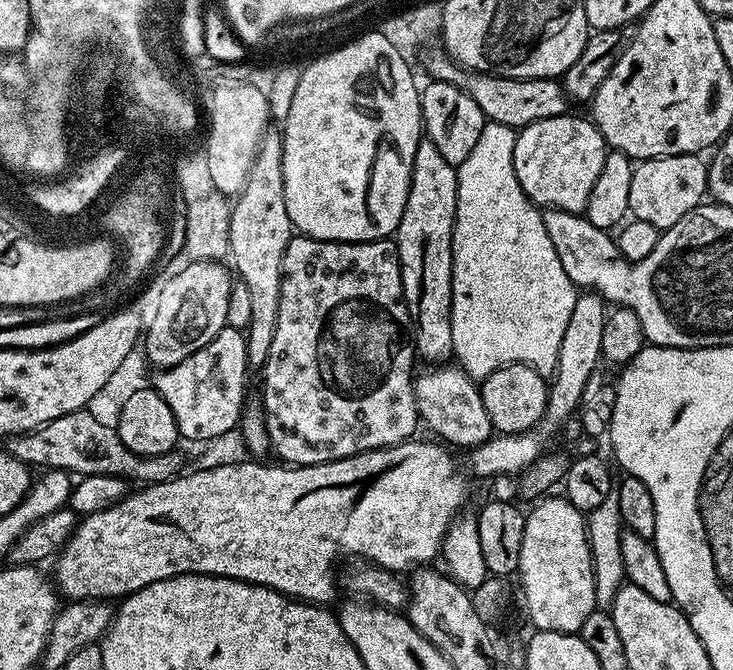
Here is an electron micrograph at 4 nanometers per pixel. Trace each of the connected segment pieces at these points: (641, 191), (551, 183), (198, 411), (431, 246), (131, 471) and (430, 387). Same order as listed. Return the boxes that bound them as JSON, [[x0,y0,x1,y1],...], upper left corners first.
[[628,154,708,229],[514,115,606,214],[154,326,250,440],[394,139,458,366],[6,410,185,485],[415,366,494,450]]

